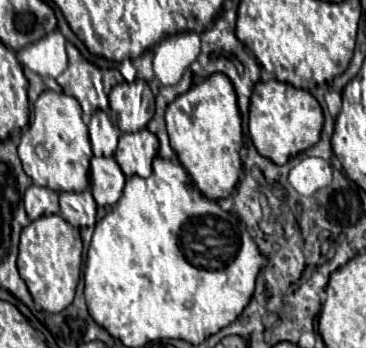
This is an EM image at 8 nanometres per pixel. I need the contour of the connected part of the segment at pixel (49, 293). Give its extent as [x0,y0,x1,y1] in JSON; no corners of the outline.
[18,214,82,312]

